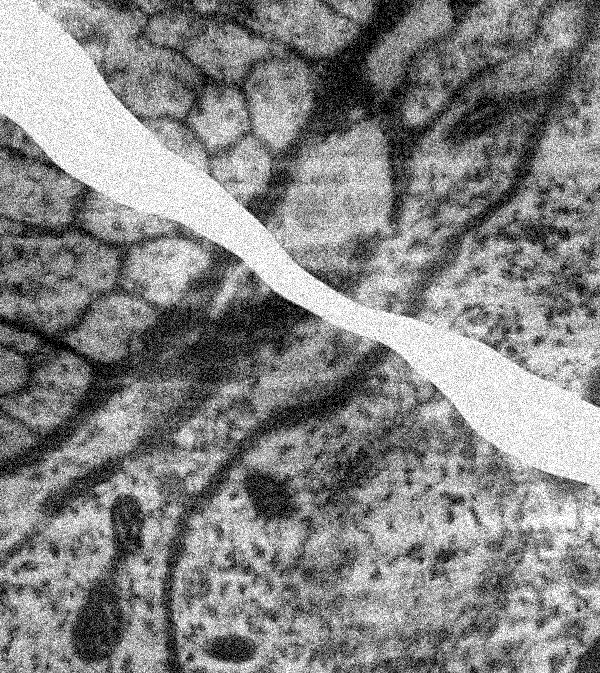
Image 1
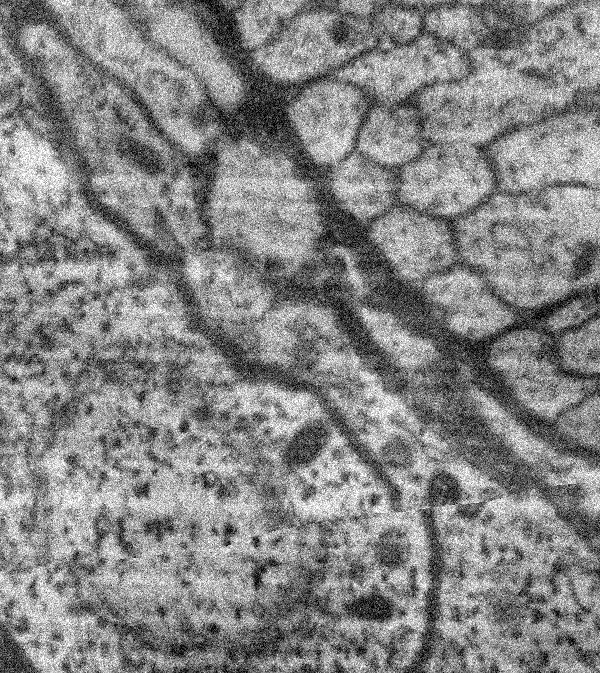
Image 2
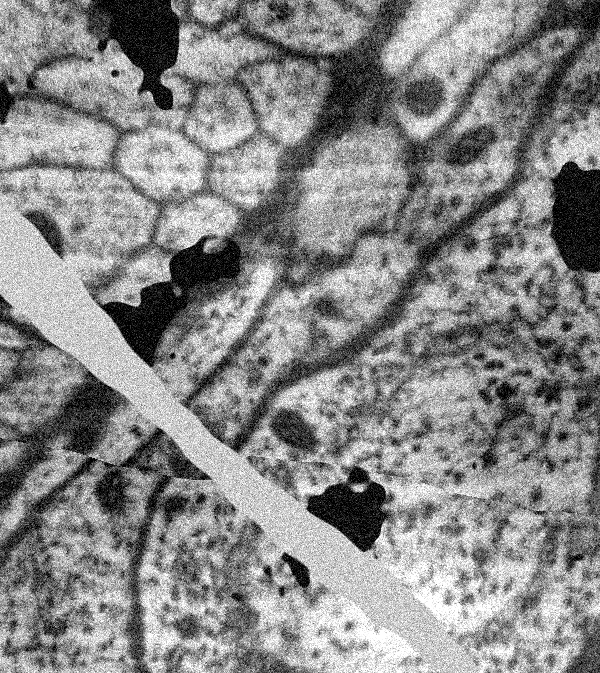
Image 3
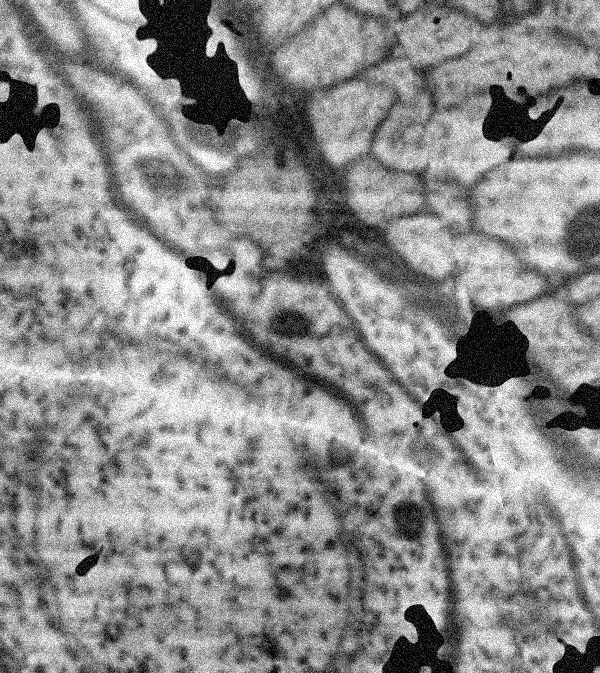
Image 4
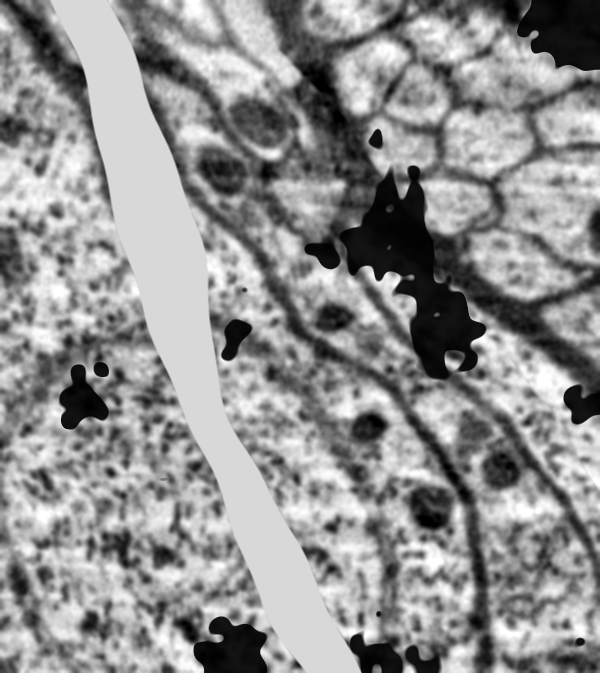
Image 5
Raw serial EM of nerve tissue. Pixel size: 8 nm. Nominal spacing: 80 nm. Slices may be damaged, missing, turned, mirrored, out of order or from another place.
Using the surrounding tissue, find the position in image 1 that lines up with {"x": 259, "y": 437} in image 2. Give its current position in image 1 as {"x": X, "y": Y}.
{"x": 305, "y": 465}

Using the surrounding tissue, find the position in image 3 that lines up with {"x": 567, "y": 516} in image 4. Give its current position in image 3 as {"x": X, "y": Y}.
{"x": 9, "y": 543}

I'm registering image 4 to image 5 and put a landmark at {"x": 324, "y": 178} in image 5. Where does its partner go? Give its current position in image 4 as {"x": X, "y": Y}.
{"x": 286, "y": 187}

